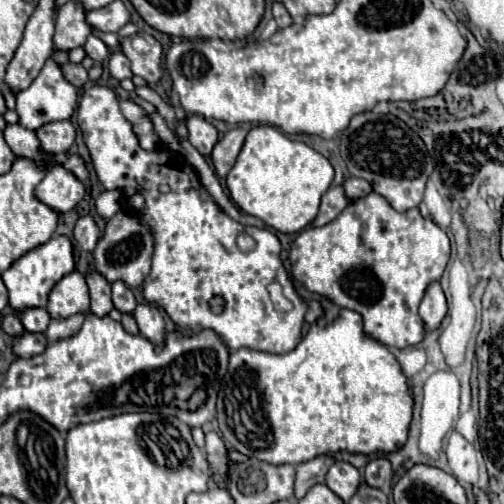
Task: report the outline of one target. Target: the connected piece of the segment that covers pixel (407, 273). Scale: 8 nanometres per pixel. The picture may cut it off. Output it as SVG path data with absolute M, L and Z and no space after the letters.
M376 193L350 203L332 223L304 229L290 249L292 275L296 281L300 281L310 293L318 293L340 307L360 313L366 335L396 349L418 345L424 339L424 323L418 315L418 305L428 285L442 279L448 259L450 239L432 219L424 219L418 209L400 213Z

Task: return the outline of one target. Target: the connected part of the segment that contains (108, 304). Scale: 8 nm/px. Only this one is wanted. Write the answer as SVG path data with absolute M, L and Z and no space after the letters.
M94 271L86 281L90 289L90 313L94 313L96 317L106 317L114 309L110 283L104 283L104 279L100 279L100 275L96 275Z

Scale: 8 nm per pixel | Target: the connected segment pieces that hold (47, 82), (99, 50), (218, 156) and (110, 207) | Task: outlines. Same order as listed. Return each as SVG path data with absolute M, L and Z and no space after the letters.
M48 59L46 65L42 67L40 75L32 81L32 85L26 91L20 91L16 95L16 111L20 115L20 125L26 129L36 131L38 127L52 123L52 121L64 121L70 119L70 115L74 113L78 95L76 89L64 79L58 63L54 59Z
M90 35L90 37L88 37L88 41L86 41L86 45L84 45L84 51L86 51L86 55L88 55L90 59L94 59L96 63L104 63L104 61L110 57L108 47L106 47L96 35Z
M236 127L236 129L230 129L224 135L224 139L216 143L216 147L212 149L210 157L212 157L212 163L214 163L214 169L216 169L218 177L226 177L228 171L234 167L236 157L244 147L246 135L248 135L248 129Z
M106 191L106 193L102 193L102 195L96 199L96 213L98 213L104 221L112 219L112 217L120 211L120 207L122 207L120 197L122 197L122 195L120 195L118 191Z

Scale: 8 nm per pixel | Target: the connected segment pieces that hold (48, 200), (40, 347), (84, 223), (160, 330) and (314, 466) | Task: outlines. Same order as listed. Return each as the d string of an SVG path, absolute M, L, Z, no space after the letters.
M56 165L36 187L36 197L56 213L64 215L80 203L84 197L84 185L74 175L68 175L62 165Z
M24 333L14 341L14 353L18 357L32 357L44 351L46 337L42 333Z
M90 215L80 217L74 227L74 239L82 251L92 251L96 247L96 241L100 237L100 231Z
M138 305L136 311L134 311L134 319L138 323L138 329L140 333L154 343L156 351L162 351L164 349L164 343L166 343L166 321L160 313L160 309L156 305Z
M316 457L312 461L300 463L296 469L296 485L294 485L294 499L300 501L314 485L324 483L326 473L332 465L330 457Z

